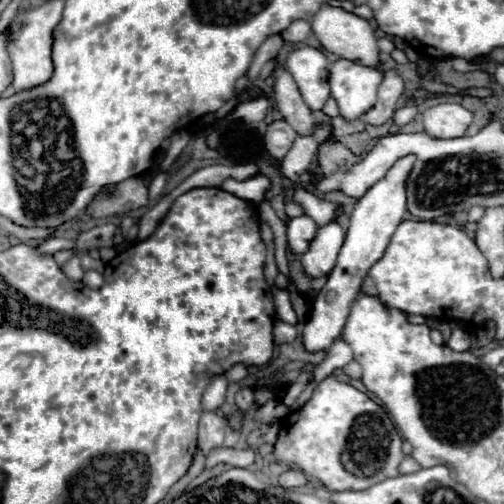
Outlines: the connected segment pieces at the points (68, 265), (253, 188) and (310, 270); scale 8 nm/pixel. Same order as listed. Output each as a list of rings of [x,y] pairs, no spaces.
[[[75,254],[75,256],[71,256],[65,264],[63,264],[63,272],[67,274],[67,278],[71,278],[71,280],[81,280],[83,278],[83,268],[81,268],[81,264],[79,264],[79,256]]]
[[[255,174],[247,180],[235,180],[235,178],[227,178],[221,186],[223,190],[251,202],[251,204],[261,204],[265,200],[265,192],[271,188],[271,180],[263,174]]]
[[[329,222],[317,230],[317,236],[313,238],[313,244],[309,252],[301,256],[303,270],[309,278],[327,276],[337,260],[337,254],[343,246],[345,232],[337,222]]]

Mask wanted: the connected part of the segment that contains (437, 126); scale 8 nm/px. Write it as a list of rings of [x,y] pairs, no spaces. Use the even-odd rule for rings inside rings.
[[[437,104],[423,112],[423,126],[429,136],[459,138],[465,136],[473,114],[461,104]]]

